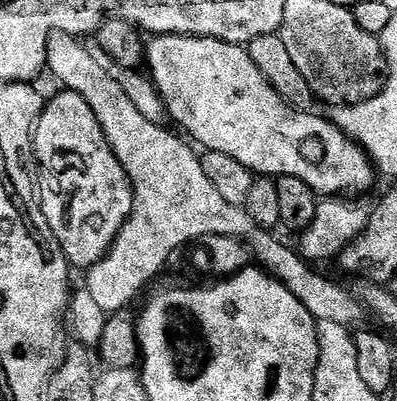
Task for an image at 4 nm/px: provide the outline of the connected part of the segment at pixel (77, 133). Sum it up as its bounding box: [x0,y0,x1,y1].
[33,90,133,270]

